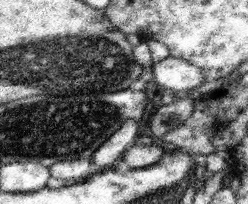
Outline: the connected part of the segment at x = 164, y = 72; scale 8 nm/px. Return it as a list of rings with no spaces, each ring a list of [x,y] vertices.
[[[168,57],[153,63],[152,71],[154,81],[174,95],[187,94],[204,84],[202,69],[184,59]]]

